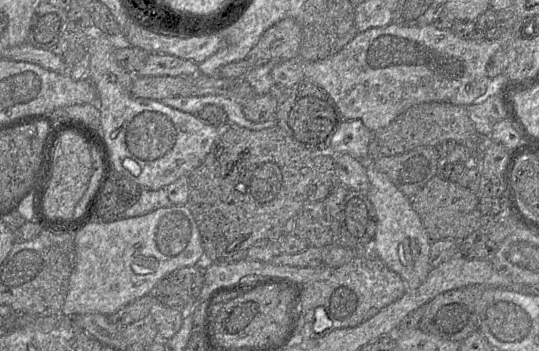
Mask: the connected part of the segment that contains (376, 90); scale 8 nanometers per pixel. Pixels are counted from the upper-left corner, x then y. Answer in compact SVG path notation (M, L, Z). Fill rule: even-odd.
M390 23L358 33L331 58L304 61L304 81L316 84L329 95L341 120L360 120L374 132L422 103L451 103L469 107L486 98L493 90L493 81L487 75L487 64L510 38L511 30L503 30L502 36L496 40L473 40L461 38L452 30L438 29L433 24L405 27Z

